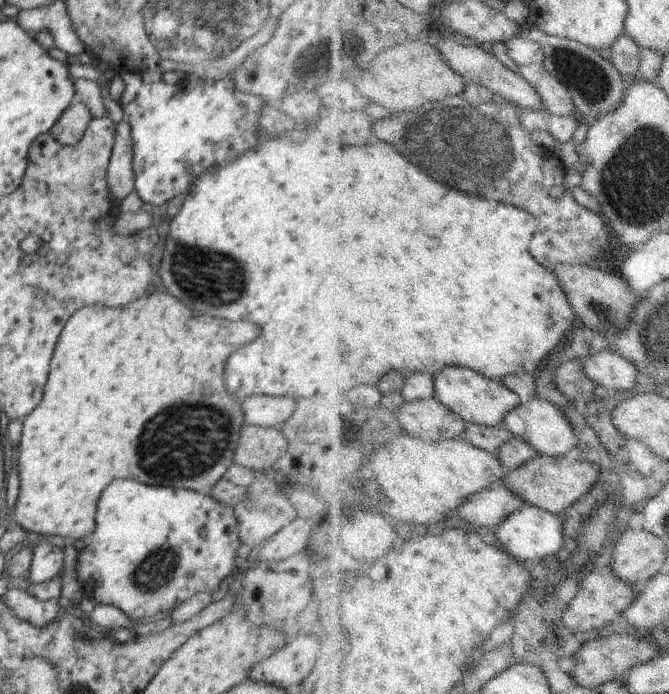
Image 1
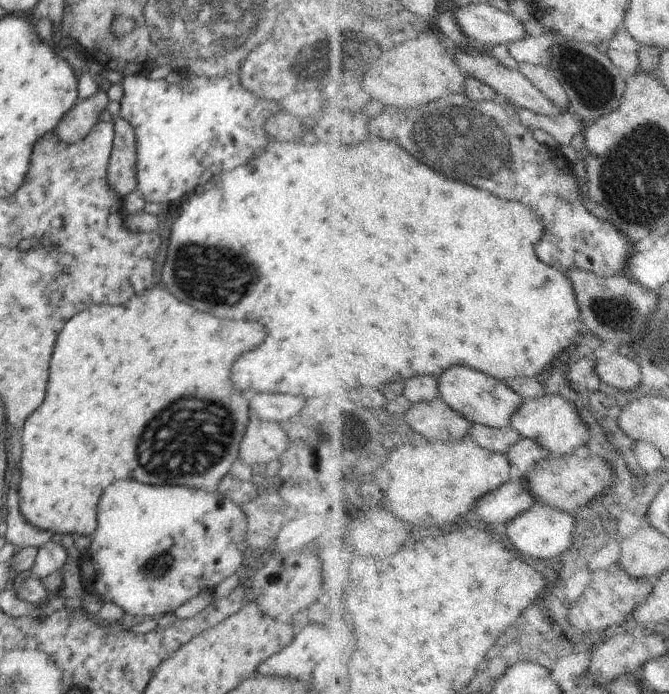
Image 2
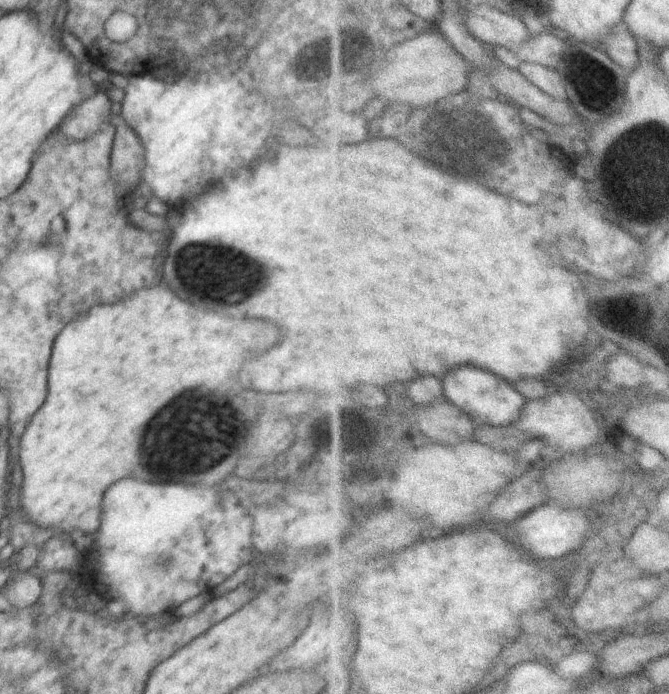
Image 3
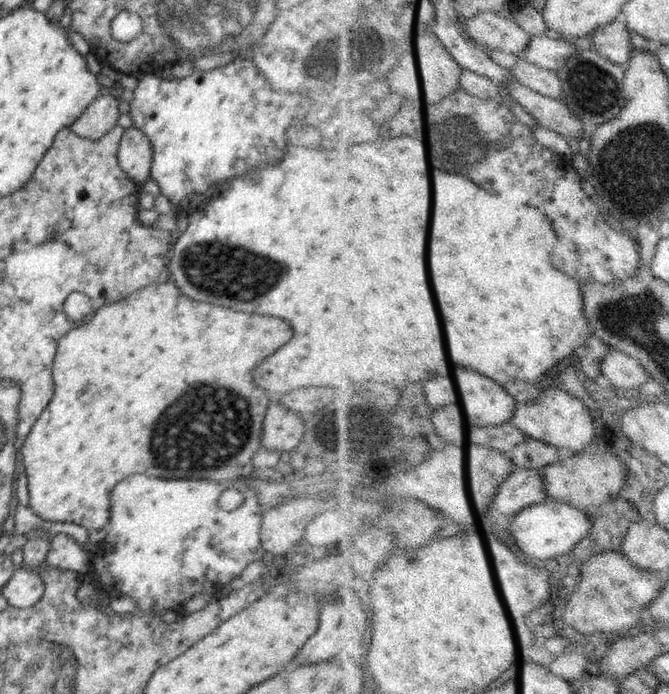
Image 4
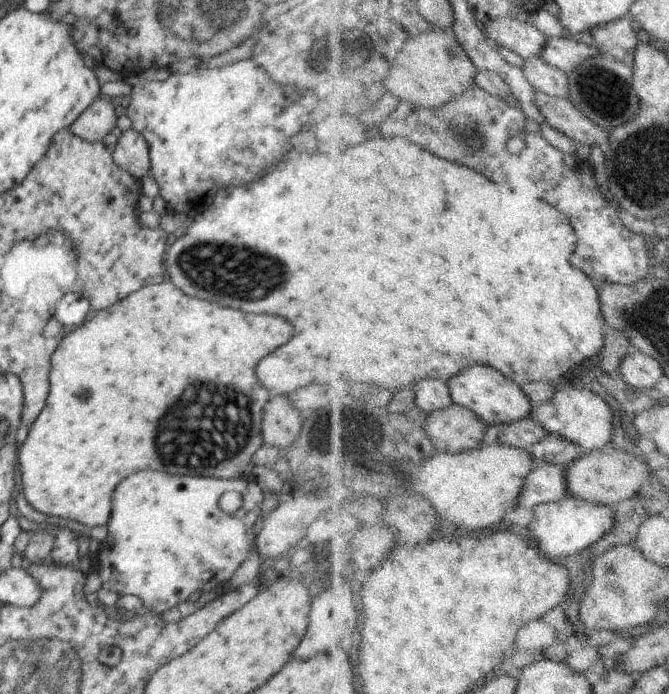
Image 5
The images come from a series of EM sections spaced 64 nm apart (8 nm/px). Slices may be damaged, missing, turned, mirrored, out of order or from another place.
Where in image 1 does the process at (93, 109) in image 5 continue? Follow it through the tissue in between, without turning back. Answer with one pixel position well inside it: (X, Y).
(72, 126)

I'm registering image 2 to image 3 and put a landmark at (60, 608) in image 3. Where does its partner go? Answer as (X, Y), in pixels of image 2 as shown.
(60, 608)

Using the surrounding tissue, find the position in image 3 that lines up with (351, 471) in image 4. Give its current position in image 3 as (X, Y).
(343, 472)

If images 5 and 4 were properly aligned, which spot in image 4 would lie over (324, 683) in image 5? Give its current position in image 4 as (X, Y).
(335, 682)

